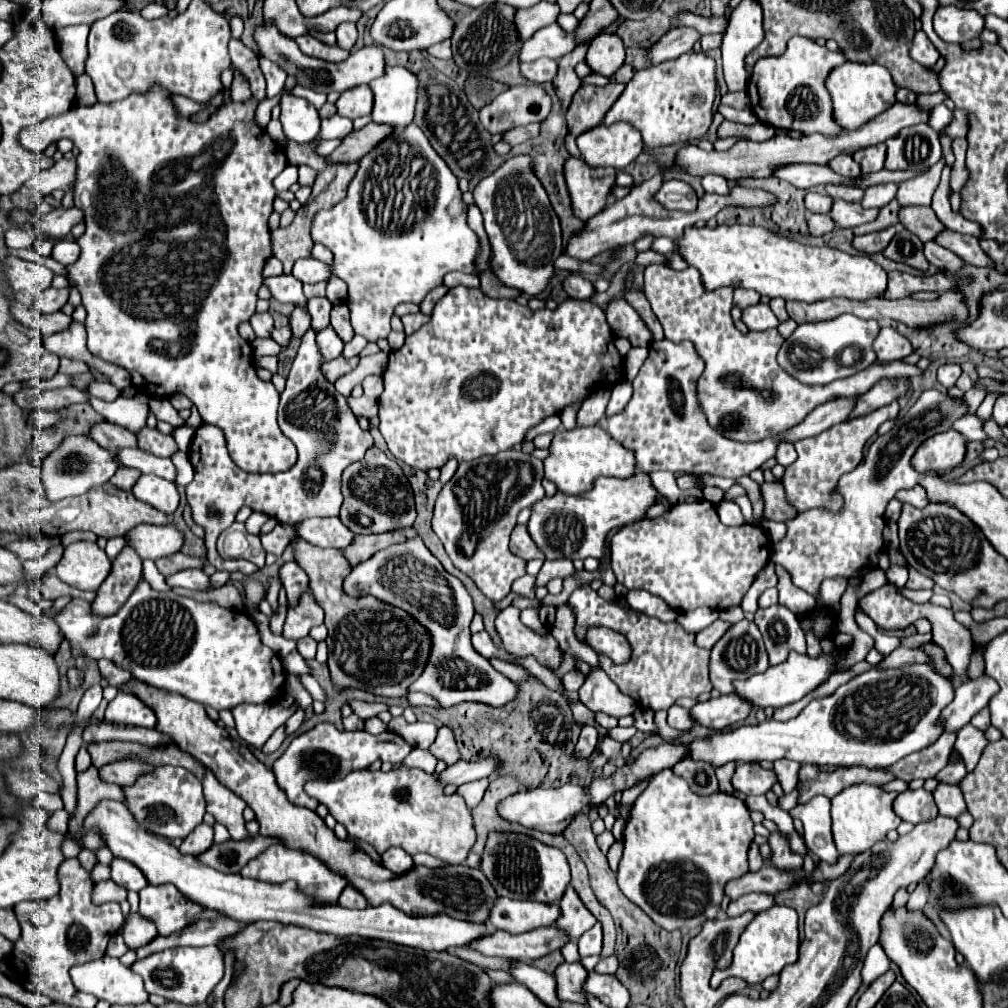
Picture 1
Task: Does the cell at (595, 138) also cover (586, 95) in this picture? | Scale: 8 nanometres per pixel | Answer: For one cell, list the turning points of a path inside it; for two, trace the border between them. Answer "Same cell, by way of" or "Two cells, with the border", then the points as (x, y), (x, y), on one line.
Two cells, with the border (580, 157), (580, 150), (576, 145), (576, 139), (583, 132), (591, 130), (595, 126), (600, 126), (603, 123)

